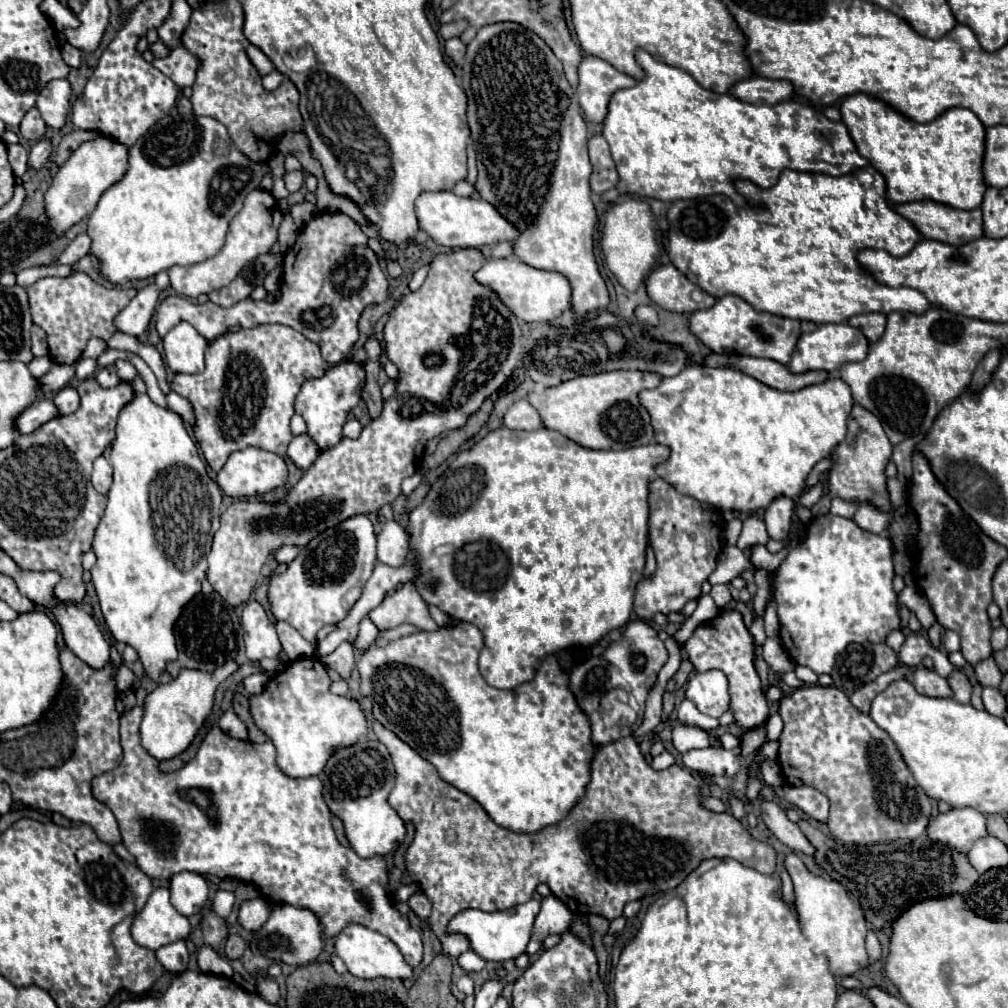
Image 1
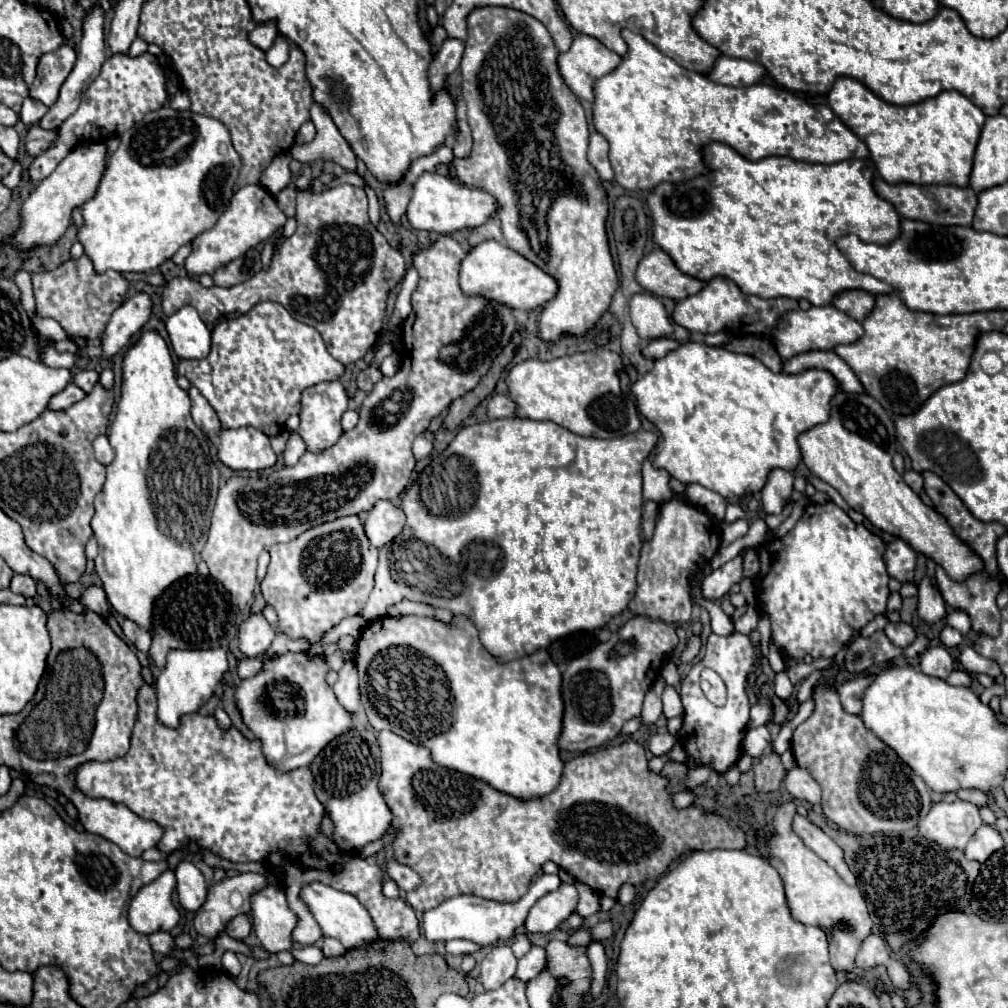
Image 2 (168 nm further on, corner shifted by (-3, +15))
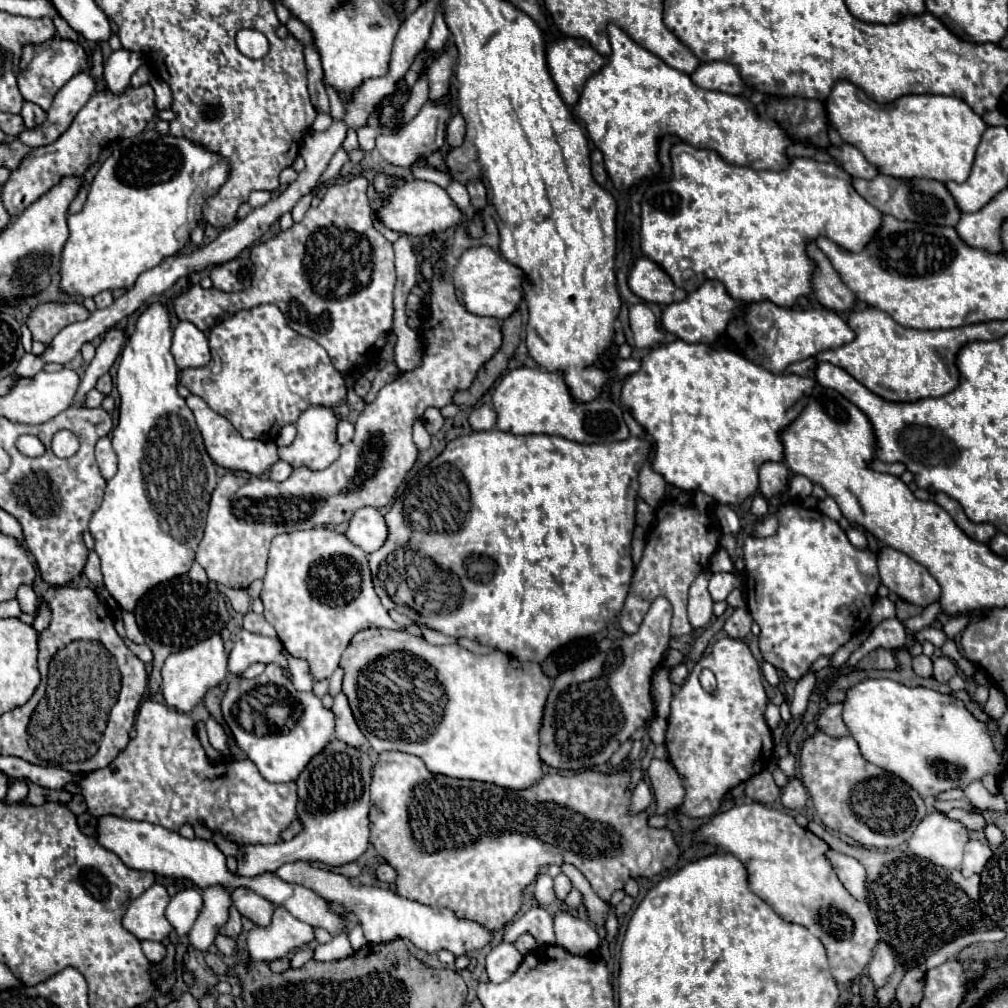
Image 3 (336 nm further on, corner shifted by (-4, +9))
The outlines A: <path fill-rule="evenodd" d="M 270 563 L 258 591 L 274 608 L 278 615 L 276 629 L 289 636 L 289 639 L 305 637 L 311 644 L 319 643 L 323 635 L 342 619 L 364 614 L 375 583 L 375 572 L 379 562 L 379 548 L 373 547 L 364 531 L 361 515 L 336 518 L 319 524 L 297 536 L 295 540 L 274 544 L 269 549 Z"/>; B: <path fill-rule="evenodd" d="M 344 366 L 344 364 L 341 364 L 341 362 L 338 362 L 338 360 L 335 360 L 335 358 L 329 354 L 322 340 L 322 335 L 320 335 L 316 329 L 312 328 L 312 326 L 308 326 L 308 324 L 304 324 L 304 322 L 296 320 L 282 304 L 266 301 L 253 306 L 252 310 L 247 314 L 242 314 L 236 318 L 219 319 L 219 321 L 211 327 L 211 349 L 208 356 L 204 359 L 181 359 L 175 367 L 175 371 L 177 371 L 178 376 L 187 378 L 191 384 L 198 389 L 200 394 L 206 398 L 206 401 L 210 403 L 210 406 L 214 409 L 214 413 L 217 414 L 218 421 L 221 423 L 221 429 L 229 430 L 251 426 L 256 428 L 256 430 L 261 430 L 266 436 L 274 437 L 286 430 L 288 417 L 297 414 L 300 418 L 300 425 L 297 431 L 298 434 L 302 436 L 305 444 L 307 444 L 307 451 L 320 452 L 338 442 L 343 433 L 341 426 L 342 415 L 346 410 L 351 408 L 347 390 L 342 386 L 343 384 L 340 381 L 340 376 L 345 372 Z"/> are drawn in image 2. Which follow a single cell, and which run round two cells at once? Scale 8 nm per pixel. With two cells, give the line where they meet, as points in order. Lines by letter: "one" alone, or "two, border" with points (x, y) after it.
A: one
B: two, border (339, 379), (327, 380), (306, 387), (300, 395), (299, 414)

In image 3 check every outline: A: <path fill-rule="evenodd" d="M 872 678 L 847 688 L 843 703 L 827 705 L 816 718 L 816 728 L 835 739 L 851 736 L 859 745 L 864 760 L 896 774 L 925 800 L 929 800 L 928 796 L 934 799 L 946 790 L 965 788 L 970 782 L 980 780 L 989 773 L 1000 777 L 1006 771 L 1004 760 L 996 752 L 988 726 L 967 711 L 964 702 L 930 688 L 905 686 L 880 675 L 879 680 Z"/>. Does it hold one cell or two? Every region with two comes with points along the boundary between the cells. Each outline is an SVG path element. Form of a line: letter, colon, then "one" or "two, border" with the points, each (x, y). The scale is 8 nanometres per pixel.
A: two, border (842, 703), (841, 718), (849, 734)

